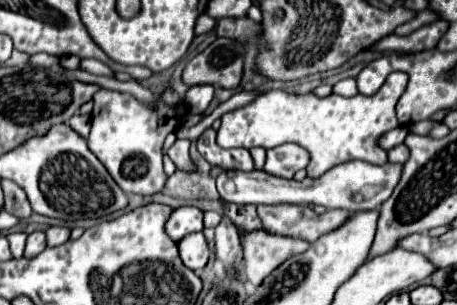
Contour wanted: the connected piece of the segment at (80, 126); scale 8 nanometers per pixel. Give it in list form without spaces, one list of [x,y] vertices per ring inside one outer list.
[[[76,113],[76,115],[70,119],[70,127],[72,127],[78,135],[88,137],[88,131],[90,131],[90,117]]]

